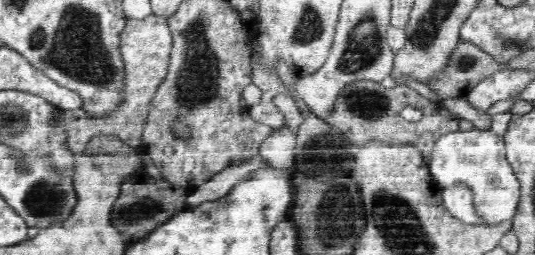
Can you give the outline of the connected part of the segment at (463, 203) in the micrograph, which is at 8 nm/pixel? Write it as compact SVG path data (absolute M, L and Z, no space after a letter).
M455 182L442 189L442 203L452 217L463 225L489 226L481 211L477 210L473 187L467 182Z

